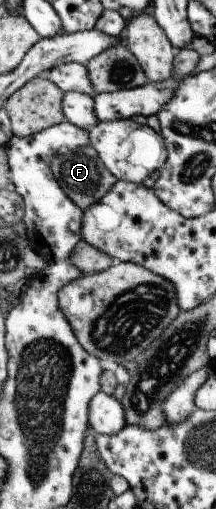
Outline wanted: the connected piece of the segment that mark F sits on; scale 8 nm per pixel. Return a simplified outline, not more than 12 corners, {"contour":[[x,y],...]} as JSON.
{"contour":[[91,145],[56,152],[51,172],[82,211],[117,182]]}

